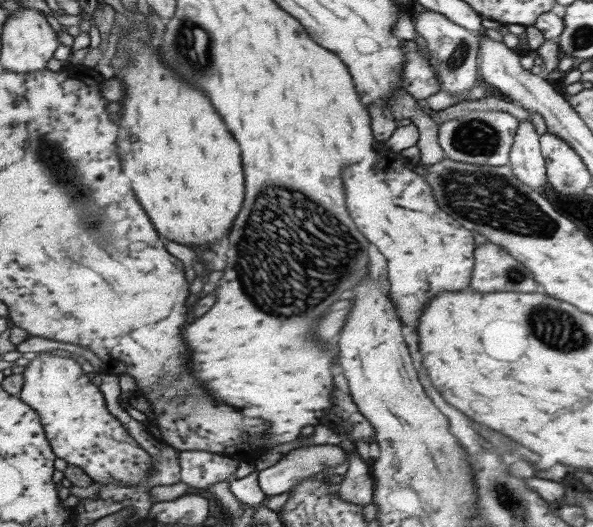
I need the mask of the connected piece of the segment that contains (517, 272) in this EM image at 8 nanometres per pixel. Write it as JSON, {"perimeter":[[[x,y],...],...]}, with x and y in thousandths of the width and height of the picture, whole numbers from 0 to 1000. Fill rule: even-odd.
{"perimeter":[[[820,459],[804,469],[796,550],[806,554],[901,554],[897,518],[853,472]]]}

